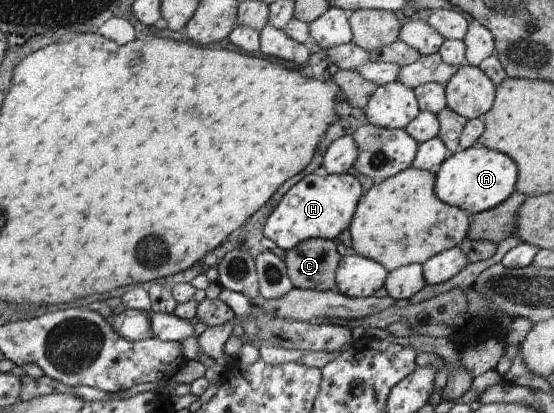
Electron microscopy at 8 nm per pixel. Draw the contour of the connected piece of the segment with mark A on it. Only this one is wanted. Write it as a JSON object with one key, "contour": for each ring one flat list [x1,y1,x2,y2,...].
{"contour":[[475,142,466,150,453,153,441,162,434,176,433,194,444,204,473,216,498,206,511,196,517,182,517,166,507,154]]}

